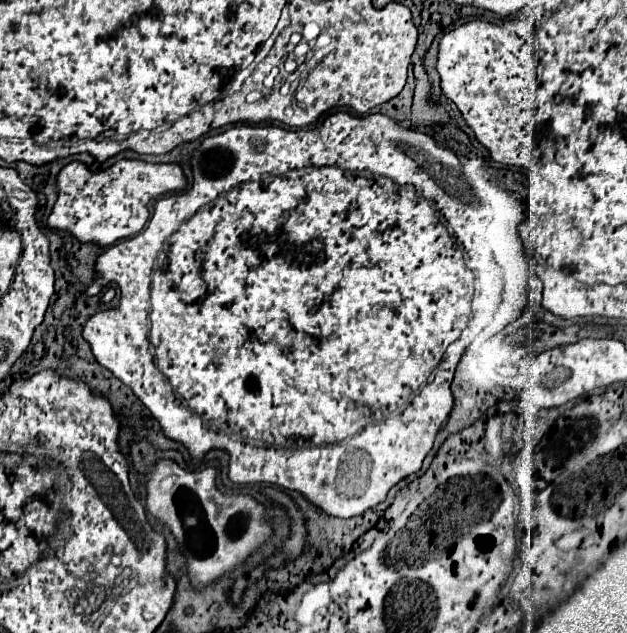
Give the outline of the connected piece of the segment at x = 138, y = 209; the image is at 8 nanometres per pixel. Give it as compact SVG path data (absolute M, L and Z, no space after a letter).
M121 159L107 171L91 173L87 165L73 161L61 169L57 175L59 197L49 215L49 227L67 229L73 237L83 243L97 243L101 247L113 245L119 239L131 237L141 231L149 211L147 205L151 199L179 191L187 185L179 165L153 165L135 159Z

